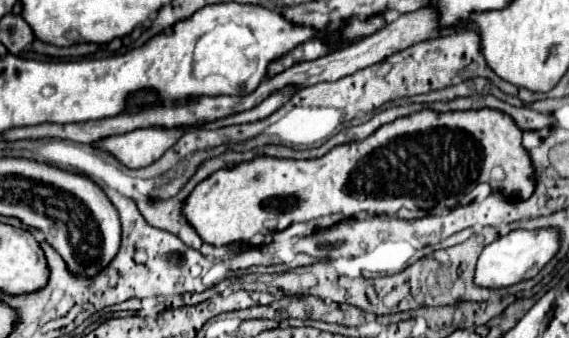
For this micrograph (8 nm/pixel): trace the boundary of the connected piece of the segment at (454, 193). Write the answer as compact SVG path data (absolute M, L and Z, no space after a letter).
M423 109L419 113L383 125L363 141L339 145L319 159L295 161L257 157L249 163L237 165L235 169L217 171L195 187L195 191L183 205L183 213L205 243L221 247L235 241L247 243L255 235L283 231L295 221L311 221L329 213L343 213L347 217L353 217L357 213L395 215L403 207L413 209L413 205L425 211L431 211L435 207L457 207L459 199L467 191L471 191L475 183L491 185L489 173L495 165L501 165L505 169L505 179L499 183L501 191L511 199L529 199L529 195L533 195L535 167L521 139L523 131L503 111L479 109L437 113L431 109Z

